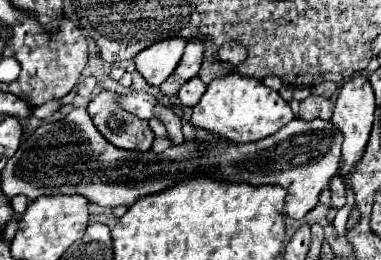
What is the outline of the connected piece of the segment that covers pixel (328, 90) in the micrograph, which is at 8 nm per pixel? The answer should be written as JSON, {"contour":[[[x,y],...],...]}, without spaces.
{"contour":[[[324,81],[324,83],[316,85],[316,87],[312,87],[310,91],[312,91],[314,95],[322,95],[322,97],[330,99],[330,97],[336,93],[336,89],[338,89],[338,85],[336,85],[336,83],[332,83],[332,81]]]}

